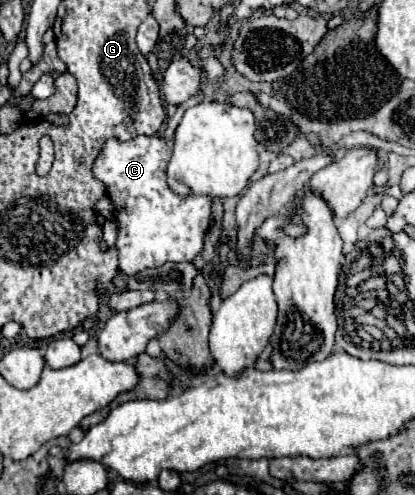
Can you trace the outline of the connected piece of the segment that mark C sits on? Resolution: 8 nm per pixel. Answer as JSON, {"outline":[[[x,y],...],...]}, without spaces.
{"outline":[[[136,136],[130,142],[108,140],[102,154],[96,158],[94,176],[106,184],[106,194],[114,204],[118,220],[118,256],[120,270],[134,276],[146,268],[158,268],[166,262],[192,262],[196,254],[202,252],[204,234],[210,226],[210,196],[178,196],[166,184],[166,166],[172,156],[172,148],[160,136]]]}

